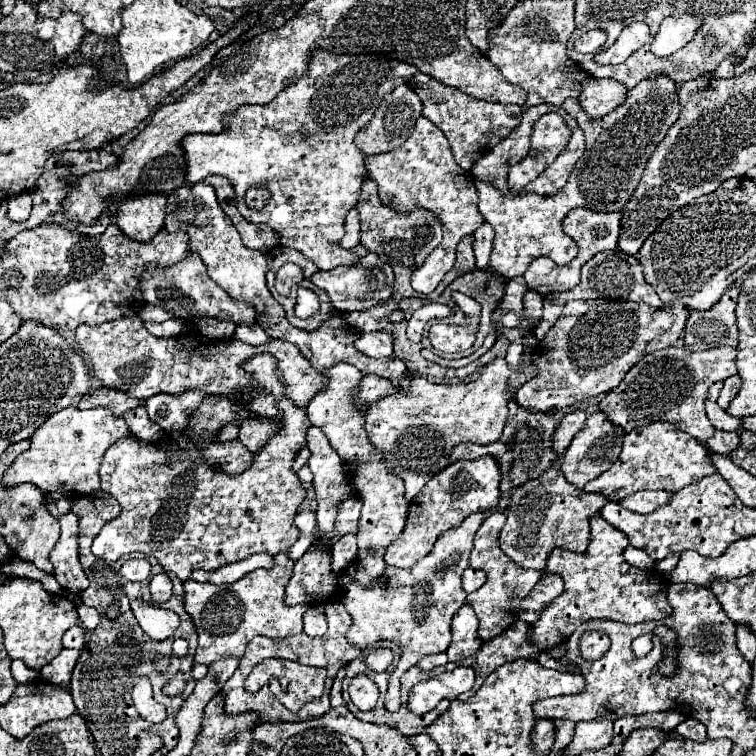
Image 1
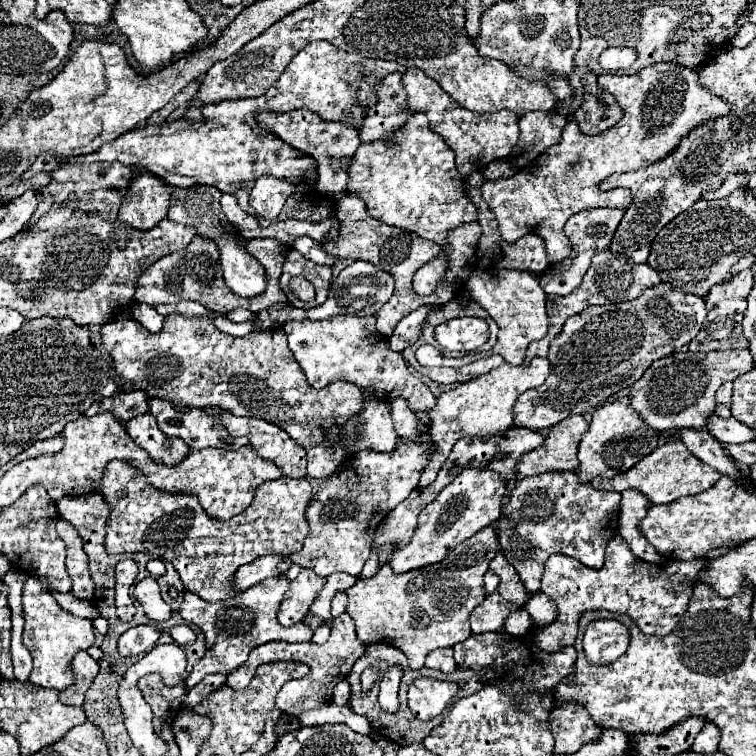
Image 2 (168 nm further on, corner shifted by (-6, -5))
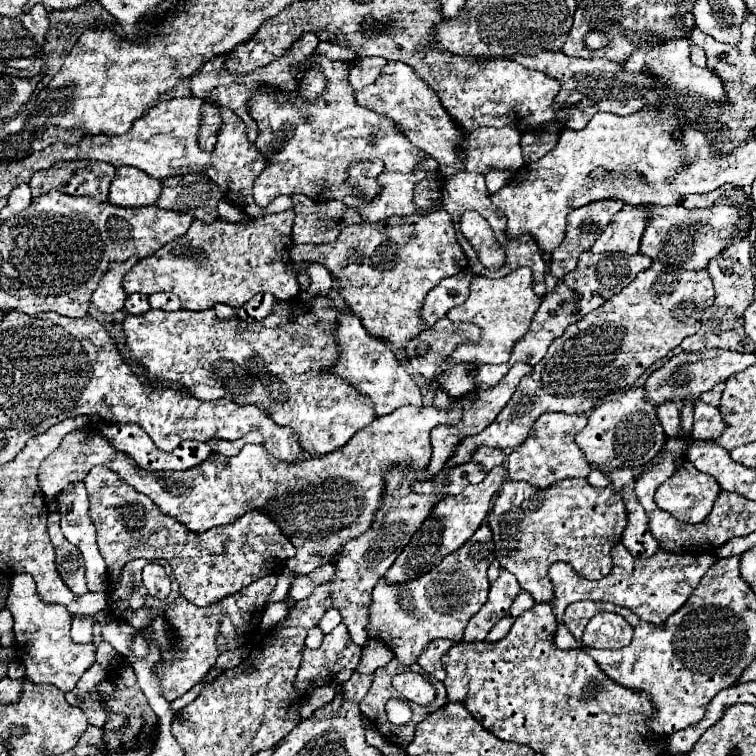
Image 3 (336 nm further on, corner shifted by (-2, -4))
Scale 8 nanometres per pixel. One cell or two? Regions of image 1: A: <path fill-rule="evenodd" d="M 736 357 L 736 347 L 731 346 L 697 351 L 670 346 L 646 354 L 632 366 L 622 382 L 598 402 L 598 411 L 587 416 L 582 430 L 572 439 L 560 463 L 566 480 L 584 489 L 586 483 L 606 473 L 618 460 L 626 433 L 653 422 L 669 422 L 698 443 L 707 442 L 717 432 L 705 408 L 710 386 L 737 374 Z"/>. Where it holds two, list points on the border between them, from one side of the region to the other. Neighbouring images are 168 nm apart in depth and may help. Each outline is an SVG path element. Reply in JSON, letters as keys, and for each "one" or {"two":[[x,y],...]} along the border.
{"A":{"two":[[598,410],[601,410],[612,422],[626,432]]}}

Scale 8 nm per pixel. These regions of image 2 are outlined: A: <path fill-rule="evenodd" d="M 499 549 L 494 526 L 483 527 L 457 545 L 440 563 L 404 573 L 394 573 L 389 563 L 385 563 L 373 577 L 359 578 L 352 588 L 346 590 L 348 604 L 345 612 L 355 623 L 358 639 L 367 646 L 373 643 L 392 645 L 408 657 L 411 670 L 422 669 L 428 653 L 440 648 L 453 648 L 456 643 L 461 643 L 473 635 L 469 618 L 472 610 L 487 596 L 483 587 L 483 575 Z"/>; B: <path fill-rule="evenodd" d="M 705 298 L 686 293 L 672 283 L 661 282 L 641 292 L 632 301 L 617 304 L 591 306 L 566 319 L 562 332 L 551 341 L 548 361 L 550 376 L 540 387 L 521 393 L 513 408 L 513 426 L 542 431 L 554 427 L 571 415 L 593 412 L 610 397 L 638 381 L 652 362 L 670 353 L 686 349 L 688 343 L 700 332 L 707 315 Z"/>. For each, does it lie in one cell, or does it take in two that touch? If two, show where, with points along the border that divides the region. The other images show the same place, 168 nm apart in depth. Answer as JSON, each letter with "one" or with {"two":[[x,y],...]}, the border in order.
{"A":"one","B":"one"}

